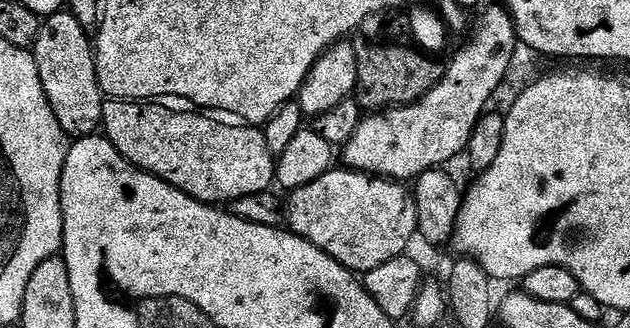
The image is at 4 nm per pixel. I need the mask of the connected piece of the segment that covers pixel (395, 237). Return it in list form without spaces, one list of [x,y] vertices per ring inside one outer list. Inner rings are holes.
[[[335,166],[316,182],[300,186],[285,201],[289,231],[312,242],[355,274],[365,274],[403,255],[418,230],[416,202],[405,183]]]

